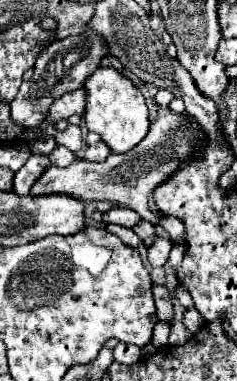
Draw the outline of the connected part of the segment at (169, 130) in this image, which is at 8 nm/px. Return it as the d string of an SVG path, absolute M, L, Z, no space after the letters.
M157 105L157 119L151 123L147 137L137 147L133 147L133 151L127 151L123 155L109 155L107 161L103 163L73 161L65 169L51 165L49 171L45 171L41 179L35 183L35 187L31 189L31 195L59 193L59 195L69 195L83 203L111 201L115 205L137 211L143 219L147 219L153 225L165 225L172 241L183 242L185 235L183 223L173 216L155 217L147 207L147 199L155 187L165 183L175 171L179 171L191 159L201 155L199 153L201 141L205 141L205 133L201 131L201 125L189 113L173 113L169 107Z

